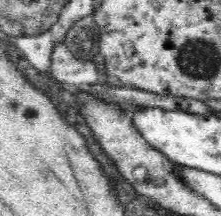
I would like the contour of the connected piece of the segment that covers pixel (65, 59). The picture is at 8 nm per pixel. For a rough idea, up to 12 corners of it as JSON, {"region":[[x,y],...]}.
{"region":[[65,42],[54,44],[56,82],[106,83],[92,62],[76,60]]}

